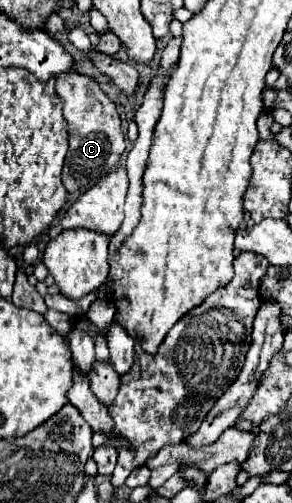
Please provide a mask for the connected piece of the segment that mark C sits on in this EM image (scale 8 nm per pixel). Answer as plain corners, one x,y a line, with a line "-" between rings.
63,72
57,76
57,94
63,98
63,116
69,130
69,152
63,168
63,184
67,192
85,192
97,180
117,168
121,154
125,152
125,134
115,104
103,94
99,84
83,74

